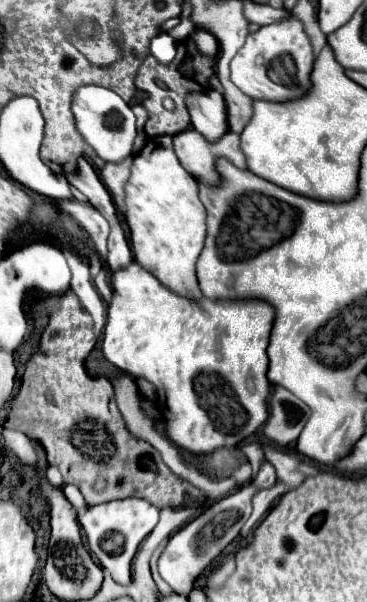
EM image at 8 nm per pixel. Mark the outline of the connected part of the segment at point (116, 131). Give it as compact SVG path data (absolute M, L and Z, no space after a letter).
M86 84L72 94L72 114L76 130L94 148L94 152L106 162L122 162L132 154L132 144L136 138L136 116L132 108L112 90Z

